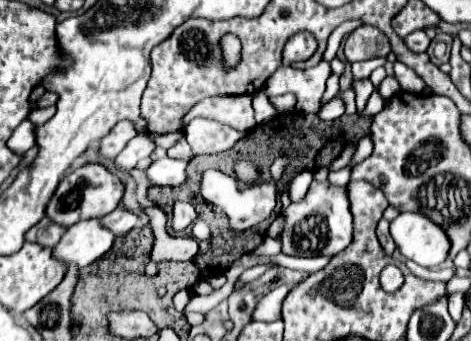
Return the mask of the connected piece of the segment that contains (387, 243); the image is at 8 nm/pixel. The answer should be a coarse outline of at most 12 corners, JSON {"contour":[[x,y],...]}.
{"contour":[[388,220],[378,222],[378,240],[386,254],[394,254],[396,246],[388,232]]}

